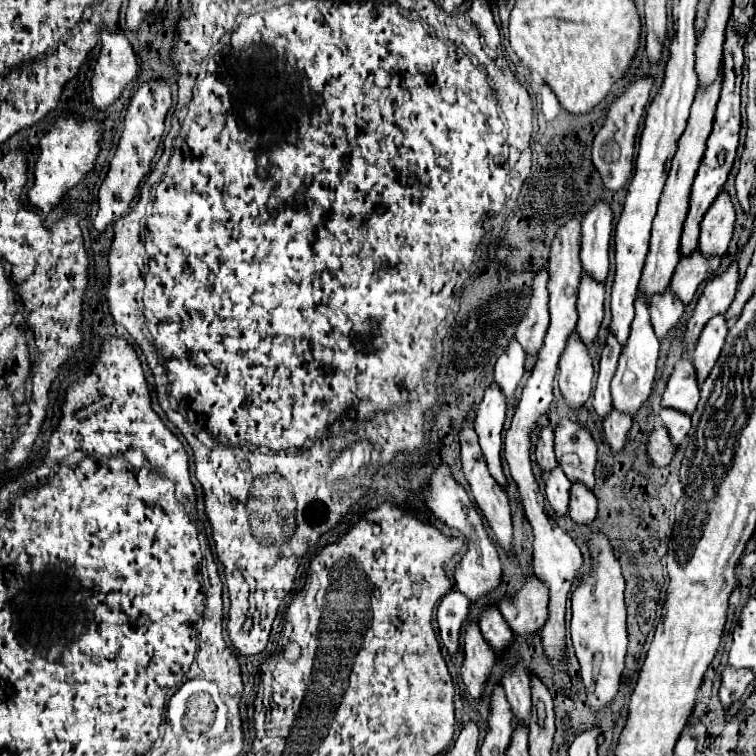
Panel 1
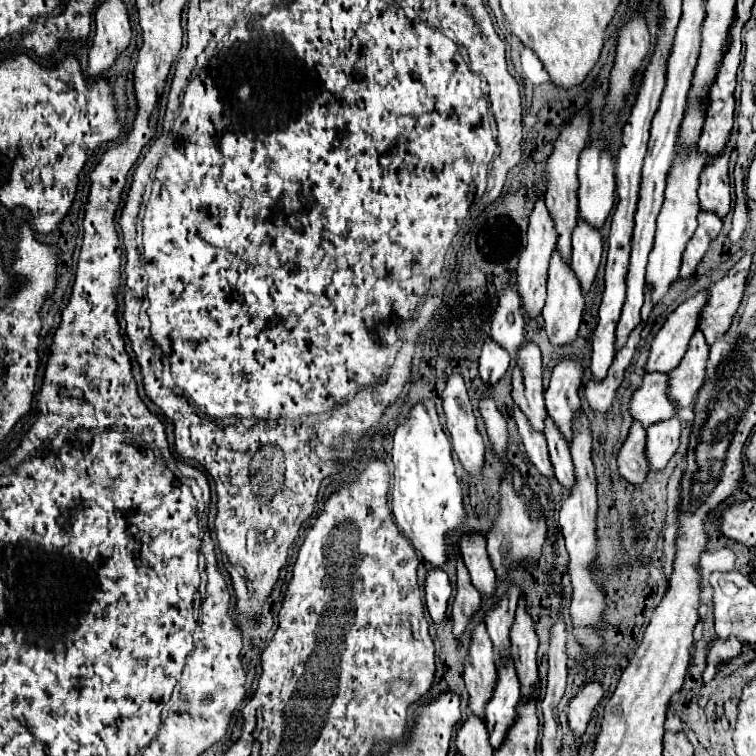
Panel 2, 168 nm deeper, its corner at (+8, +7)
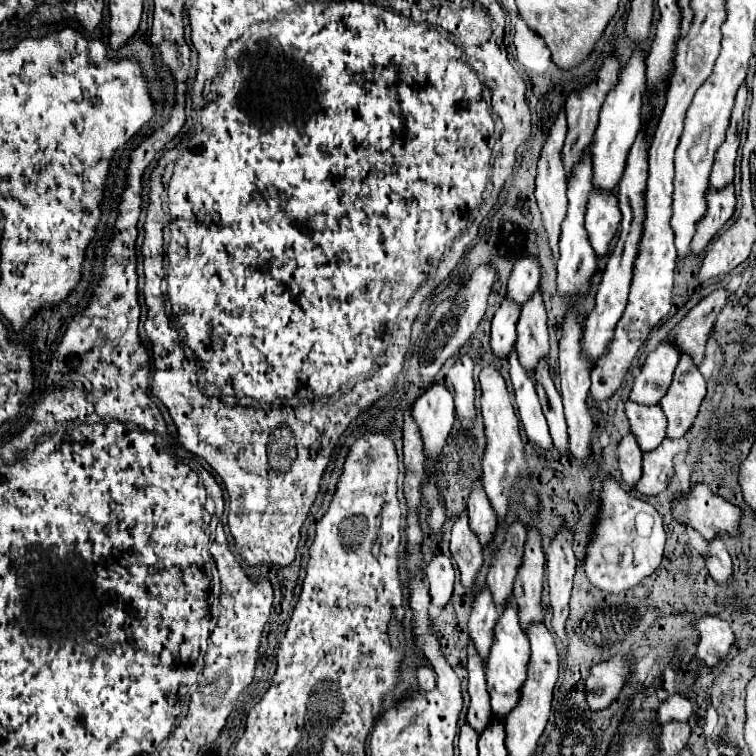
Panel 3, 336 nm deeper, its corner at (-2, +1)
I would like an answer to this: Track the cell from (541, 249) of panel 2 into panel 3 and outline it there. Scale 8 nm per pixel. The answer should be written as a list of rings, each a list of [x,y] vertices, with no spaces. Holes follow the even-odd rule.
[[[559,111],[557,121],[553,123],[549,137],[543,145],[541,151],[541,159],[539,159],[539,167],[537,167],[537,187],[535,187],[535,197],[537,197],[537,207],[541,211],[541,219],[543,219],[543,227],[547,233],[547,243],[551,247],[551,255],[553,255],[553,263],[557,263],[559,259],[559,235],[561,235],[561,223],[565,219],[565,211],[567,211],[567,197],[565,197],[565,175],[563,175],[563,163],[561,163],[561,149],[563,149],[563,141],[565,141],[565,133],[567,133],[567,123],[565,123],[565,111]]]

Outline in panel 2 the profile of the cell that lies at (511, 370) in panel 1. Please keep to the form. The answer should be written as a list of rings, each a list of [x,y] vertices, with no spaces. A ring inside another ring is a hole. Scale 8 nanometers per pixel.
[[[505,287],[503,293],[499,293],[497,309],[493,313],[493,339],[505,347],[511,355],[519,349],[525,329],[525,317],[521,313],[521,295],[517,293],[517,287]]]

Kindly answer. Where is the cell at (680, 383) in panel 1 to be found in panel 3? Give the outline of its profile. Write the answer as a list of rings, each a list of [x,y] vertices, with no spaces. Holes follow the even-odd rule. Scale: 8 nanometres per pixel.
[[[633,401],[625,403],[625,413],[631,423],[631,431],[639,439],[643,451],[655,449],[667,435],[667,417],[657,405],[639,405]]]

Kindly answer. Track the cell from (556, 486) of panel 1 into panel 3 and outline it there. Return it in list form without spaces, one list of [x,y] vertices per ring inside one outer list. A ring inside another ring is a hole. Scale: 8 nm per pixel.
[[[515,351],[509,355],[509,367],[511,367],[513,389],[515,389],[515,403],[517,403],[519,417],[521,417],[521,423],[525,427],[527,437],[537,447],[541,447],[545,451],[553,449],[551,435],[549,435],[549,429],[547,429],[547,421],[541,413],[541,403],[539,403],[537,391],[535,391],[535,383],[531,381],[531,377],[519,365],[519,359],[517,359]]]

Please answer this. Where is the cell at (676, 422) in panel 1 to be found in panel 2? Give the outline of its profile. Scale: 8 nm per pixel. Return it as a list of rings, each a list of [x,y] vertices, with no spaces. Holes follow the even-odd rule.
[[[677,417],[661,421],[647,429],[645,457],[649,459],[649,473],[665,469],[665,465],[679,447],[679,433],[681,433],[681,423]]]

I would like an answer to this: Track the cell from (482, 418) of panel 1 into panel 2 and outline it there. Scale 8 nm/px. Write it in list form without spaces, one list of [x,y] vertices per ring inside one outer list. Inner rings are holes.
[[[487,337],[485,343],[483,343],[481,357],[479,357],[481,379],[487,385],[497,383],[505,375],[505,371],[509,367],[509,361],[511,361],[511,355],[505,349],[501,349],[501,345],[497,345],[497,341]]]

